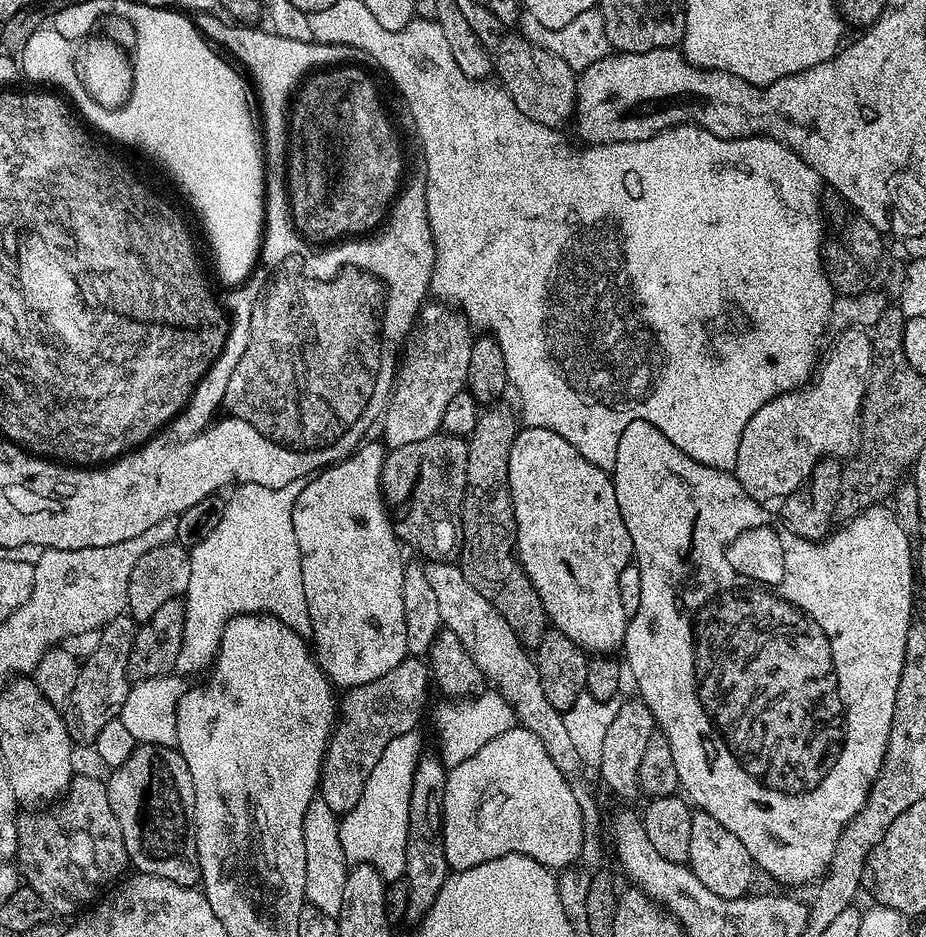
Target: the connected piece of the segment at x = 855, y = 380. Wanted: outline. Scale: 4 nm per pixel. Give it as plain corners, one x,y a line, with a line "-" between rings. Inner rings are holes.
851,328
848,334
842,334
830,357
821,359
819,365
815,391
801,396
776,397
767,408
758,410
754,418
746,422
746,430
742,430
734,475
746,494
756,500
779,501
790,495
804,485
819,460
847,457
857,443
860,407
872,365
871,335

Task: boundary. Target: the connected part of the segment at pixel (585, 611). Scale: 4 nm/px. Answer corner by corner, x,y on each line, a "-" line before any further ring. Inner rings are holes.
524,426
510,446
508,481
516,523
516,555
538,590
538,598
542,598
549,625
585,653
619,653
630,619
620,593
620,575
627,564
629,567
633,554
611,475
582,458
562,434

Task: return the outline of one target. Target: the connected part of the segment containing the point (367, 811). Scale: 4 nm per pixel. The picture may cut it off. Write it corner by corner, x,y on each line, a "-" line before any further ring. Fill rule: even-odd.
407,732
394,738
394,742
390,742
390,746
382,750
382,758
378,758
378,766
374,766
373,772
370,773
366,790
362,790
362,798
358,798
358,806
339,817
342,854
348,865
379,865
384,836
399,837
402,826
408,823
412,779
422,755
418,737
416,732

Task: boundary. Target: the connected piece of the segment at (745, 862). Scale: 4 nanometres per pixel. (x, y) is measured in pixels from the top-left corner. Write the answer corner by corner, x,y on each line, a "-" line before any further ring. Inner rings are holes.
699,810
692,813
687,865
698,878
698,882
706,886
706,890
714,890
714,894
722,898
737,900
740,896
749,895
754,861
746,846
742,846
742,842
738,842
738,838
734,838
734,834
730,834
730,830
726,830
726,826
718,822
718,818
710,818
710,814

